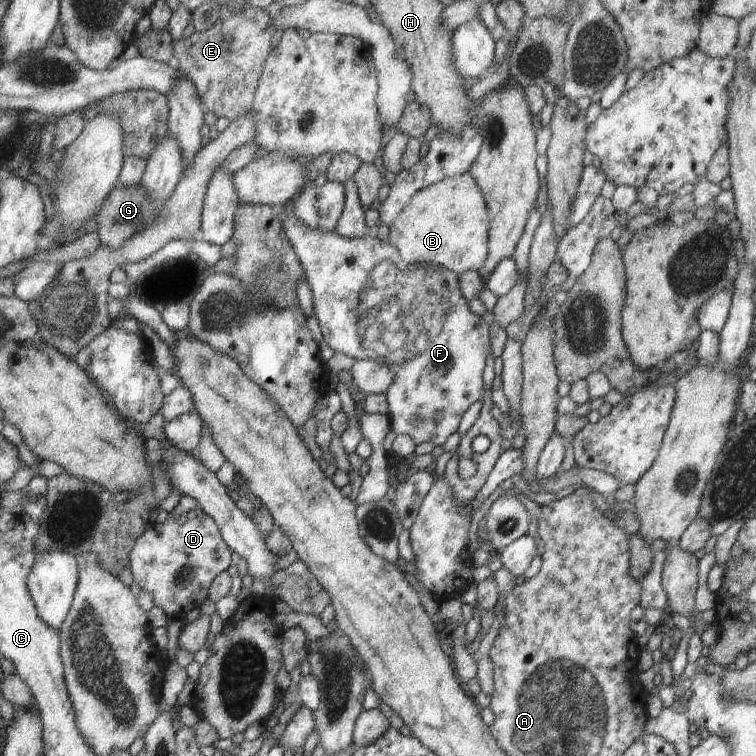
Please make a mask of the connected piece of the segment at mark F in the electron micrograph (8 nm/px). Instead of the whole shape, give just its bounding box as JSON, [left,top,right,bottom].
[284,204,506,506]

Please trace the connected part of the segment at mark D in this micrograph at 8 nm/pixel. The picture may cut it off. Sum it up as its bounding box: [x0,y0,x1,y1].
[129,506,233,621]

